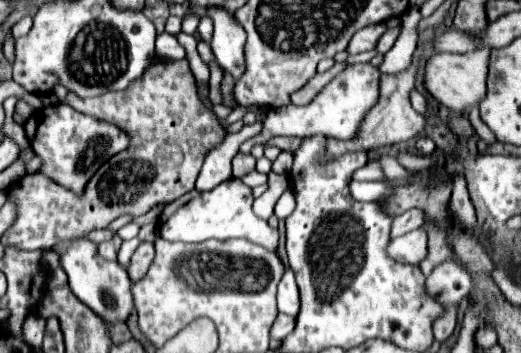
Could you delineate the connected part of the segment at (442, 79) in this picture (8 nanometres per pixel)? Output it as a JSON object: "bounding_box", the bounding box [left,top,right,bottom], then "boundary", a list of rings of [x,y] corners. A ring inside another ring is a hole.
{"bounding_box":[424,48,490,112],"boundary":[[[478,48],[468,54],[432,54],[424,66],[424,88],[454,112],[466,112],[486,96],[490,48]]]}

